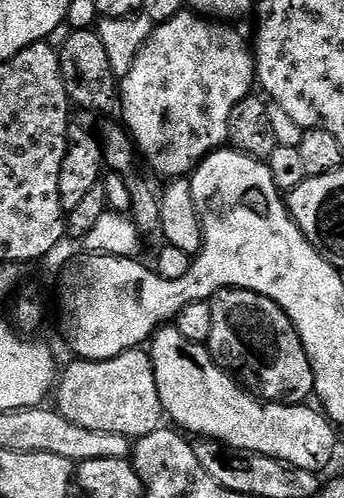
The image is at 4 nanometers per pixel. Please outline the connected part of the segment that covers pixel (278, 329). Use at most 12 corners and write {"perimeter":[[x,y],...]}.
{"perimeter":[[226,287],[207,346],[271,403],[314,394],[297,326],[275,301]]}

